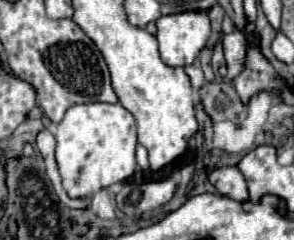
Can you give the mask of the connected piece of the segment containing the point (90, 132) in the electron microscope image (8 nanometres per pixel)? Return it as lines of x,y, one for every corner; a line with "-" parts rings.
120,103
72,105
56,125
56,163
70,197
90,197
102,187
128,179
136,169
136,121

